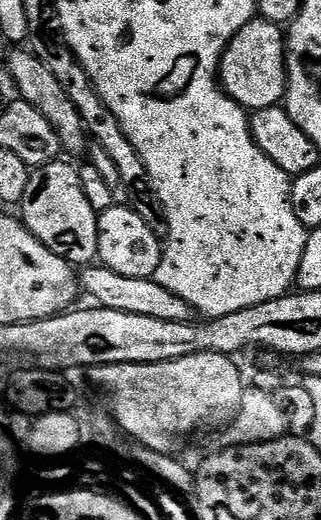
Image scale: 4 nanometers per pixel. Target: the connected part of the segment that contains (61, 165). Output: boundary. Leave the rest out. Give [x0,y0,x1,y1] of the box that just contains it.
[18,160,98,264]

